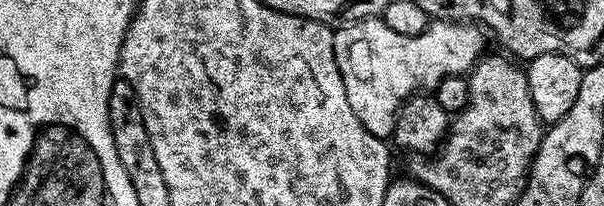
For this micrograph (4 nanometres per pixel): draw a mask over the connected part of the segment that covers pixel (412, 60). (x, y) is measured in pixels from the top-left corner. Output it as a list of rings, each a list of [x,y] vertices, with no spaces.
[[[383,18],[364,19],[361,23],[352,23],[341,27],[333,34],[334,57],[338,61],[338,69],[342,73],[342,85],[346,85],[346,98],[350,100],[350,109],[370,133],[379,139],[387,140],[396,127],[396,116],[400,108],[408,102],[410,96],[434,89],[446,77],[451,75],[467,76],[472,68],[480,62],[485,54],[485,32],[479,26],[468,21],[432,21],[425,31],[414,37],[402,37],[402,33],[394,33]]]

